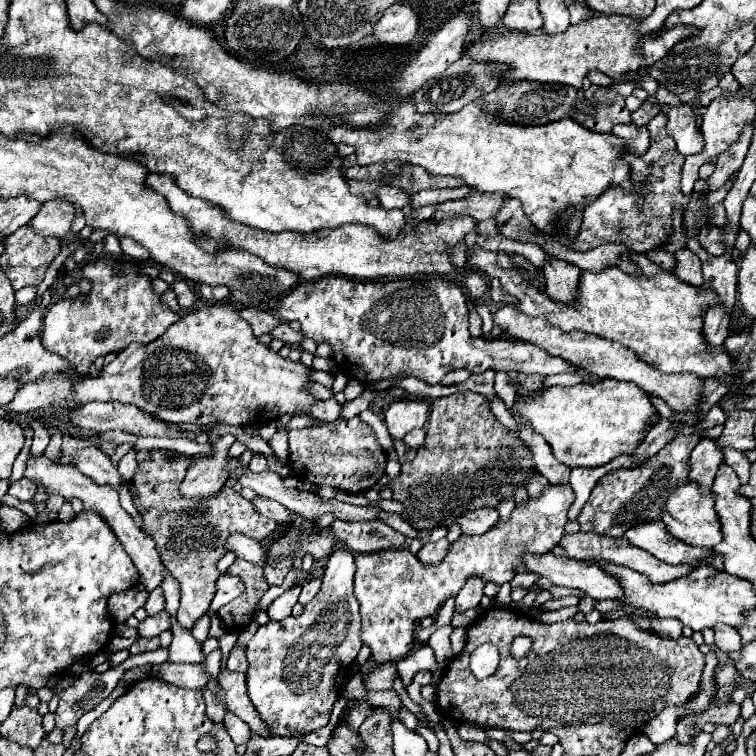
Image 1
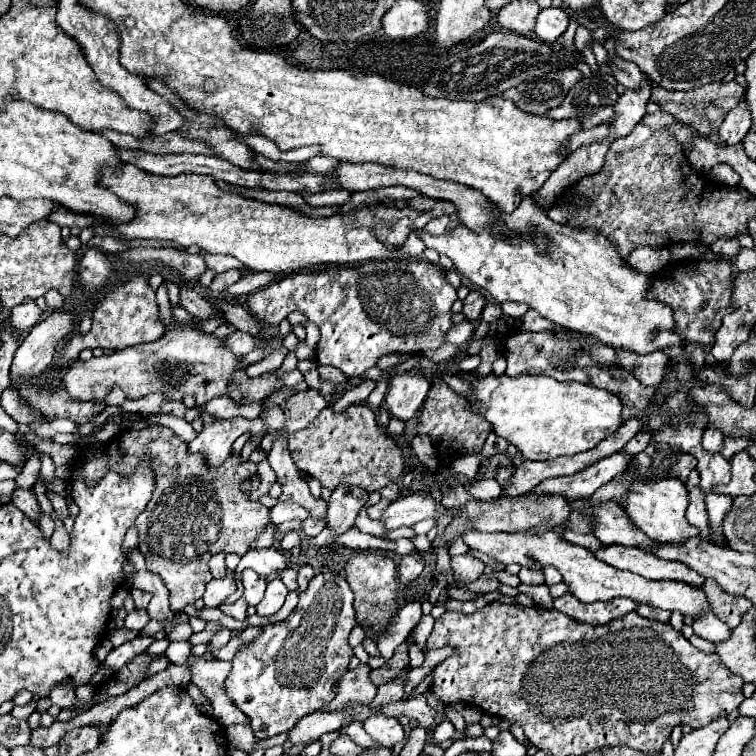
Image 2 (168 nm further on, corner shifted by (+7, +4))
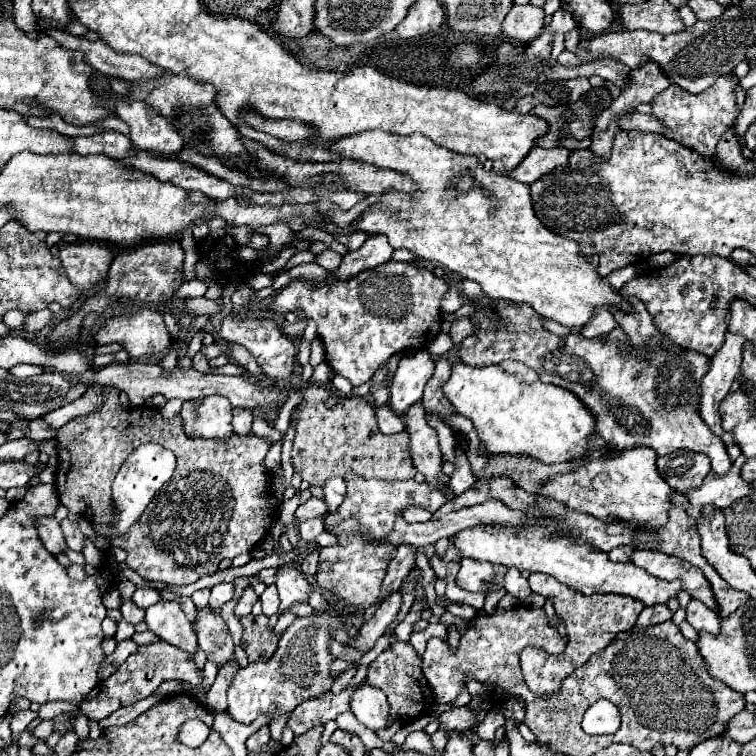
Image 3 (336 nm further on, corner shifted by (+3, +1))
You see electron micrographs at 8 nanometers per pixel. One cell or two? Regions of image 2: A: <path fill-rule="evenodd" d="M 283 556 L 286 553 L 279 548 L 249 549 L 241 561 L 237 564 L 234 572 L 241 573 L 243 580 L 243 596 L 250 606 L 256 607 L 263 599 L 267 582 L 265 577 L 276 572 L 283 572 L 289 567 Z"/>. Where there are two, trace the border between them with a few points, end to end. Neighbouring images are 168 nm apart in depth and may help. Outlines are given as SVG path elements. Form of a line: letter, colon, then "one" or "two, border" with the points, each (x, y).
A: two, border (241, 573), (246, 568), (249, 568), (264, 577)

